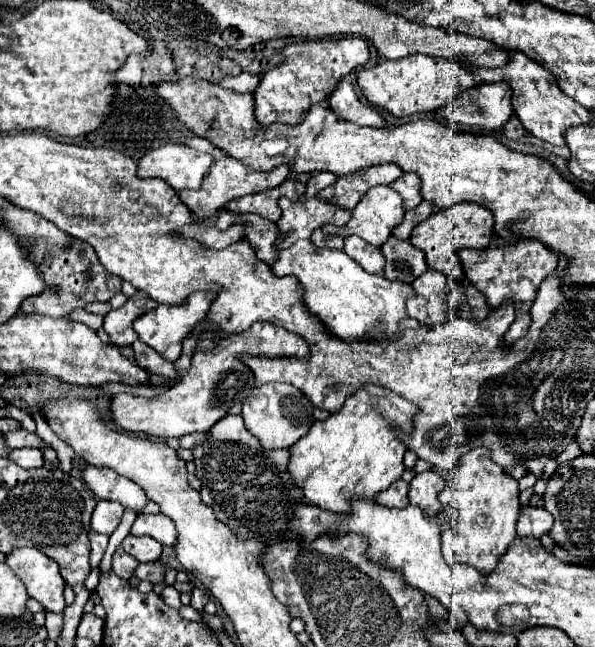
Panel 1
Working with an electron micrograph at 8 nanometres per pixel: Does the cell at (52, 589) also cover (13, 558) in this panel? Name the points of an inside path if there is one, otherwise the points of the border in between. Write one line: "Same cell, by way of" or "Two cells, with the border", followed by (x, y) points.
Same cell, by way of (34, 571)

